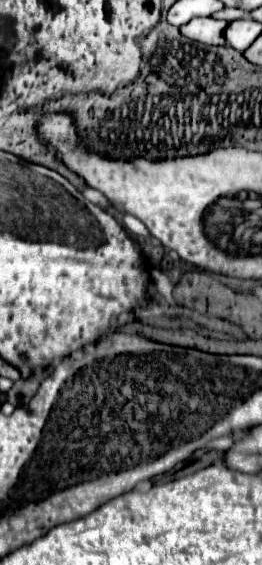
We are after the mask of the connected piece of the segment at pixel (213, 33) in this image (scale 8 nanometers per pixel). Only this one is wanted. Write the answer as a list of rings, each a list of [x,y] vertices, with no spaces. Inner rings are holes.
[[[196,17],[190,23],[180,27],[180,33],[186,35],[192,41],[204,43],[204,45],[224,45],[224,29],[226,21],[216,21],[212,17]]]

